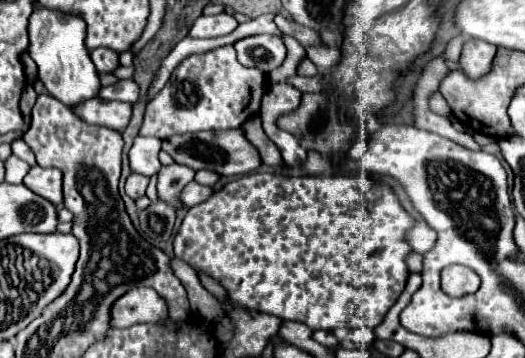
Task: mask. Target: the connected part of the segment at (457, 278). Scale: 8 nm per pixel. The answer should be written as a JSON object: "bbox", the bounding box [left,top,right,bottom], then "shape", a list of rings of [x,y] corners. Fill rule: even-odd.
{"bbox":[441,265,479,297],"shape":[[[461,265],[448,266],[441,271],[443,289],[451,297],[463,297],[479,289],[479,277],[469,268]]]}

